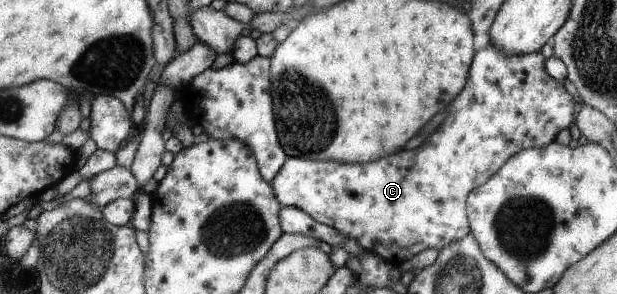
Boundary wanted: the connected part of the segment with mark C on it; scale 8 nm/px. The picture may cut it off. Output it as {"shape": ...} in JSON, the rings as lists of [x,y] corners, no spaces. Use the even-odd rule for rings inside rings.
{"shape":[[[490,41],[486,48],[481,49],[478,55],[475,55],[474,66],[470,70],[470,79],[467,79],[467,86],[463,87],[463,92],[451,103],[451,107],[447,107],[446,117],[443,122],[437,127],[434,133],[427,135],[423,143],[417,149],[411,151],[399,151],[399,153],[391,156],[377,159],[372,163],[344,163],[330,160],[311,160],[305,157],[288,157],[285,166],[279,171],[278,176],[273,180],[275,196],[278,197],[279,203],[282,206],[297,207],[303,209],[305,213],[309,213],[319,224],[326,227],[337,229],[343,235],[351,237],[359,243],[360,247],[366,252],[372,252],[378,258],[385,260],[389,266],[400,266],[404,262],[412,259],[415,255],[428,249],[441,250],[451,243],[461,241],[470,234],[469,213],[466,209],[466,203],[469,201],[469,196],[477,190],[483,183],[486,183],[494,177],[501,168],[516,154],[527,148],[545,147],[555,141],[555,133],[559,133],[565,127],[571,127],[573,121],[573,97],[569,95],[569,91],[563,87],[563,81],[553,81],[553,77],[545,71],[545,57],[541,51],[534,53],[517,53],[517,55],[507,55],[501,47],[495,47],[493,41]]]}

